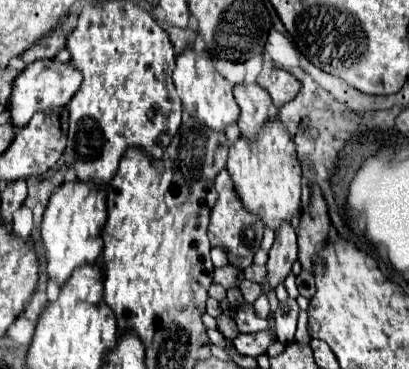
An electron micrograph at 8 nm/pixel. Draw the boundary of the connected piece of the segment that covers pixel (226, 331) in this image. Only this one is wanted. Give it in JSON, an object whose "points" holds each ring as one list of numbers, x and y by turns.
{"points":[[222,313,217,318,218,330,227,338,234,340,238,336,239,331,233,318]]}

